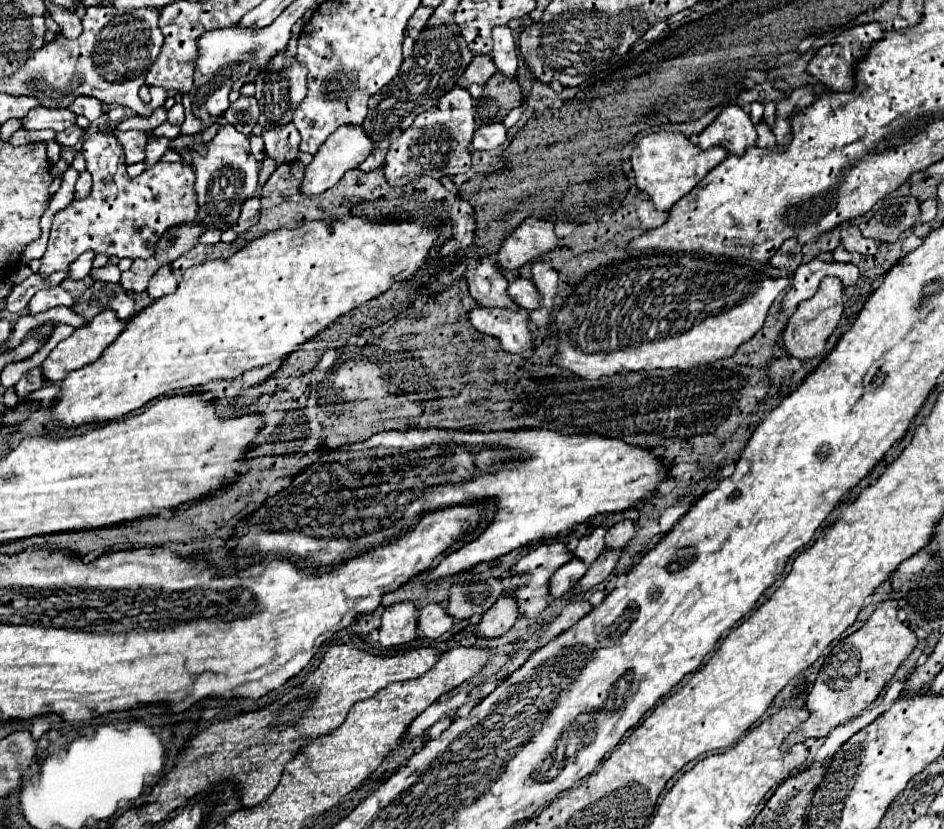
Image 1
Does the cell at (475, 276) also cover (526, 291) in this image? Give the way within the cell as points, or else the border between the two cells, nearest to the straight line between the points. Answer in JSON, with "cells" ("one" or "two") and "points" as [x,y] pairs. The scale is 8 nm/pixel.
{"cells":"two","points":[[509,282],[509,295],[511,296],[511,299],[513,299],[513,301],[515,301],[515,303],[517,303],[517,305],[520,305],[522,308]]}

